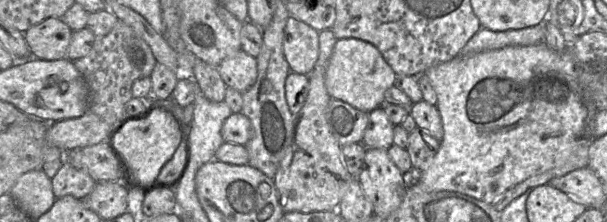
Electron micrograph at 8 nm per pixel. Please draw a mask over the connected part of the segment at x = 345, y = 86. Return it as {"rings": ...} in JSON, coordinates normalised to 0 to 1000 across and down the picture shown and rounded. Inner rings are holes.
{"rings":[[[557,176],[535,338],[535,387],[547,446],[562,450],[583,486],[610,509],[634,468],[634,414],[649,387],[654,333],[614,198],[588,176]]]}

